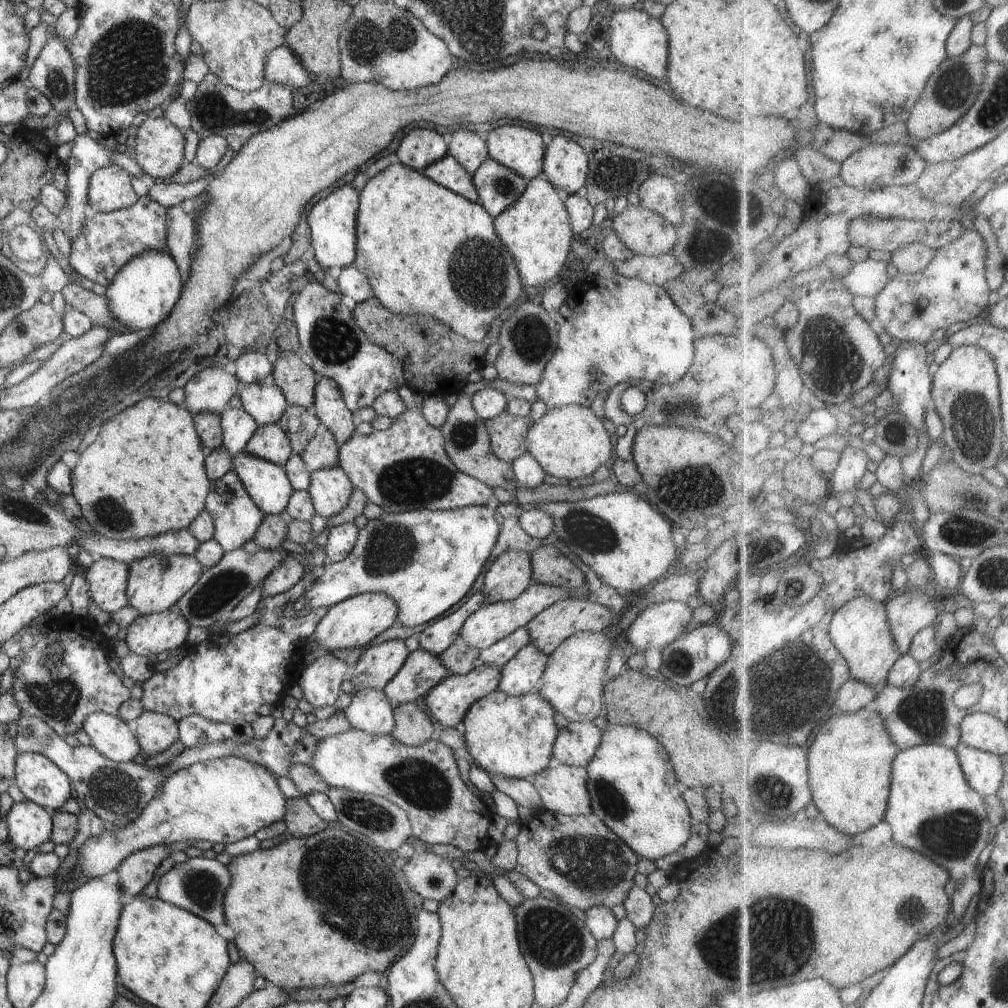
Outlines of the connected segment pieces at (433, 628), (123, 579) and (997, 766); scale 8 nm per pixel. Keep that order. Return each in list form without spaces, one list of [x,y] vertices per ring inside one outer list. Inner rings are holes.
[[[478,591],[472,594],[462,606],[458,606],[458,610],[450,612],[448,616],[436,622],[428,623],[428,626],[418,636],[419,646],[436,655],[442,654],[446,648],[450,648],[452,643],[460,638],[460,629],[468,616],[482,605],[484,605],[484,592]]]
[[[101,558],[86,568],[89,598],[110,617],[128,606],[128,573],[129,565],[114,559]]]
[[[964,743],[957,749],[972,786],[986,798],[998,795],[1007,774],[1003,757]]]

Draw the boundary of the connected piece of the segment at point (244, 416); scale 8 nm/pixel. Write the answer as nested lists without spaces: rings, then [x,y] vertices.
[[[226,406],[220,414],[223,446],[230,456],[238,456],[254,436],[259,424],[242,407],[233,409]]]

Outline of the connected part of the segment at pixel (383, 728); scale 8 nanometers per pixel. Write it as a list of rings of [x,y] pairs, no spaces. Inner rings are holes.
[[[365,688],[353,693],[344,714],[352,724],[352,729],[384,736],[391,734],[395,726],[394,710],[395,707],[384,690]]]

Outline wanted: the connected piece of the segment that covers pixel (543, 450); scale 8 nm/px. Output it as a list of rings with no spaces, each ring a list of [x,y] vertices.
[[[568,404],[550,408],[540,420],[534,420],[524,436],[527,453],[536,459],[546,474],[558,476],[560,480],[570,481],[591,476],[612,458],[612,440],[603,419],[592,409]]]

